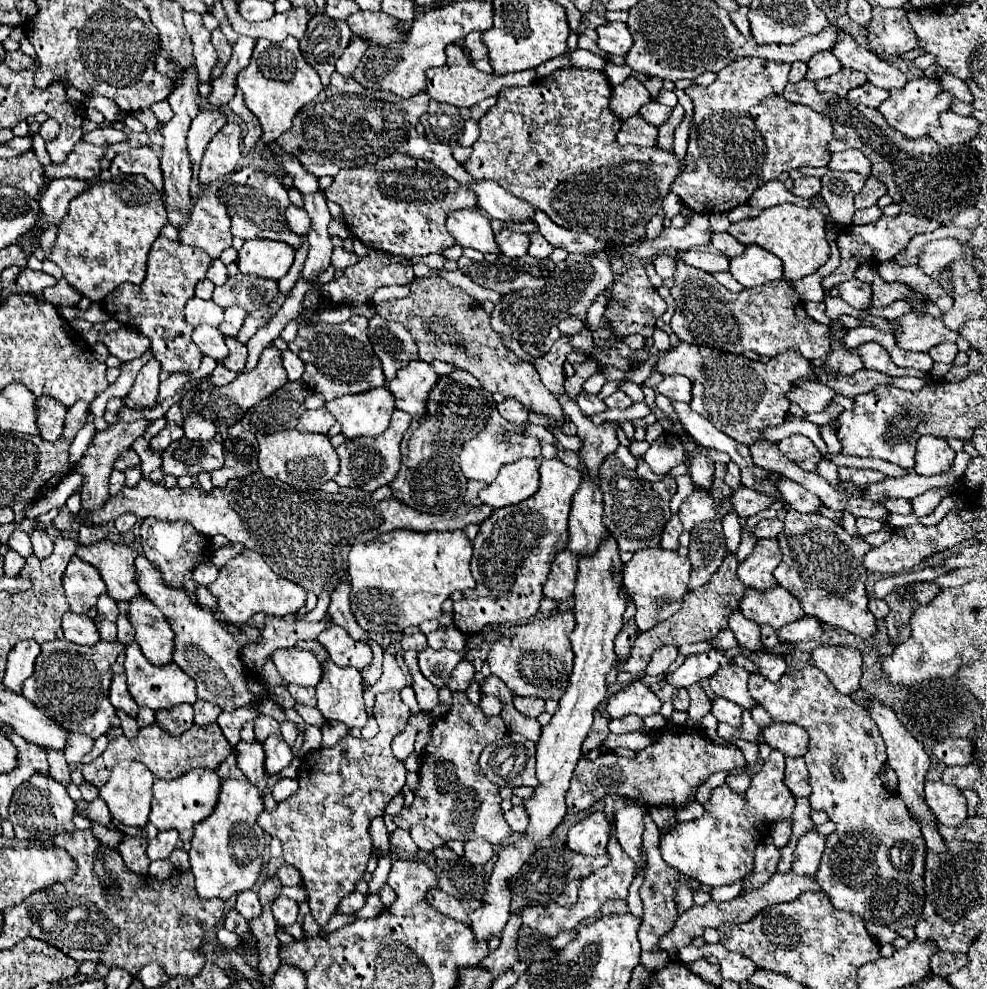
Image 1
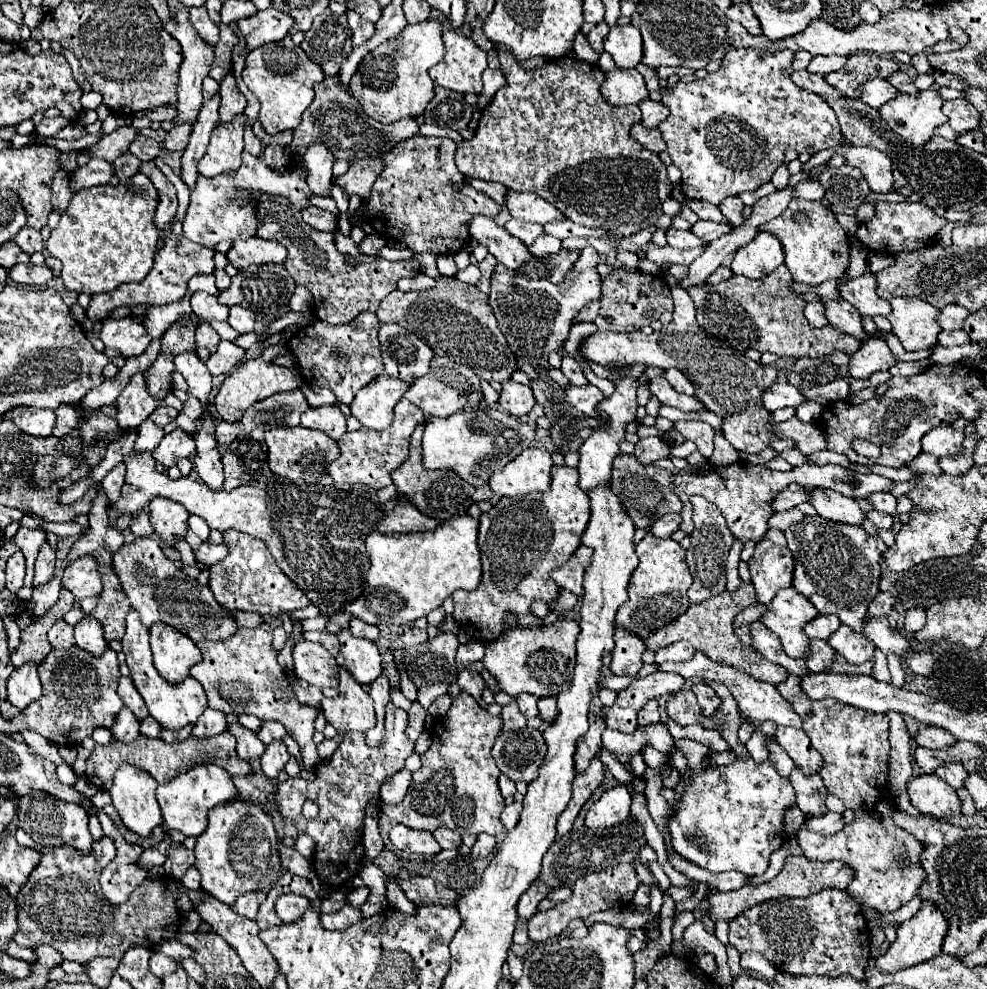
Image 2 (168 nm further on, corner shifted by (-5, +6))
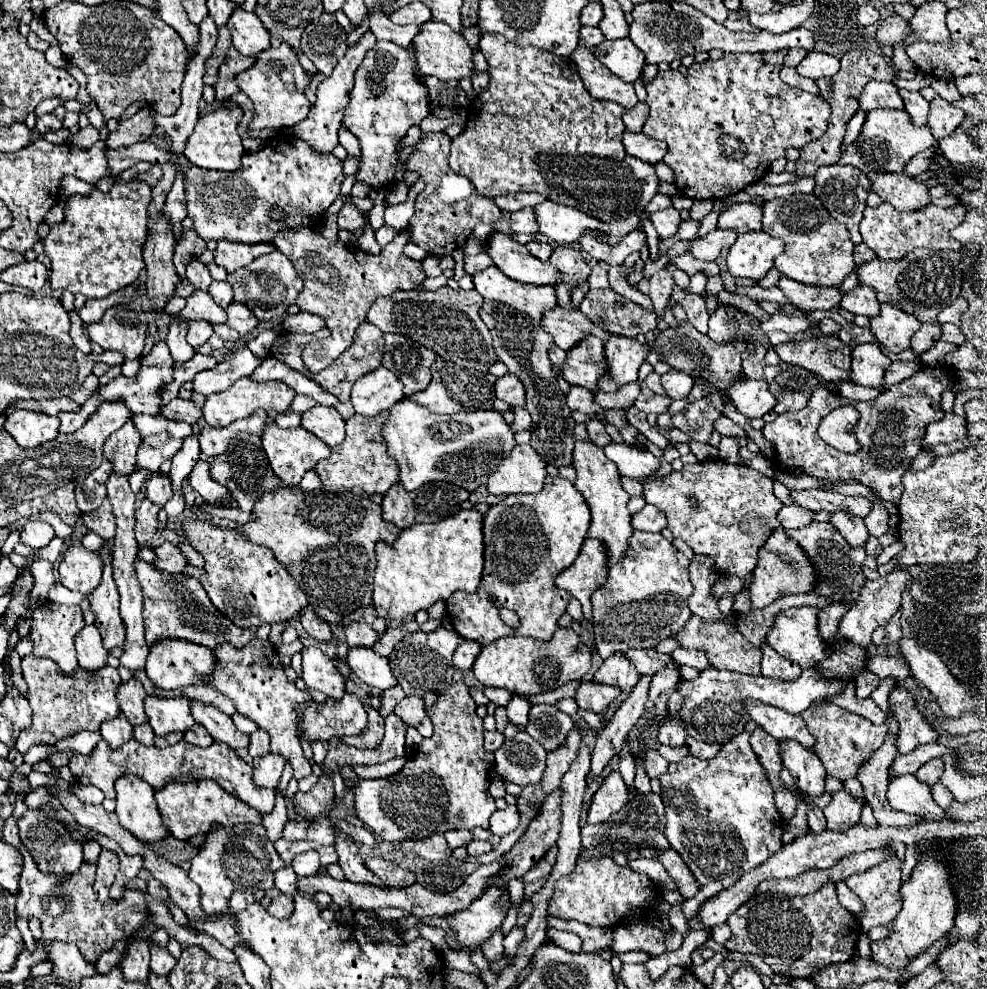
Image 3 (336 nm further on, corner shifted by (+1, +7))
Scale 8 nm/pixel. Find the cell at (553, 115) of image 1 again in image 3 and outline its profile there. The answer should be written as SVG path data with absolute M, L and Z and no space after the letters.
M482 34L480 50L482 50L482 54L488 60L490 84L488 84L488 88L484 92L480 92L472 100L472 104L468 106L468 120L466 120L464 132L452 140L448 162L450 162L450 168L454 172L466 176L474 184L474 188L476 188L476 192L480 196L492 198L492 196L498 196L498 194L538 192L538 194L542 194L544 198L548 198L548 200L552 200L556 204L566 204L566 206L572 206L572 208L580 208L580 212L588 212L588 216L598 216L598 220L614 220L616 216L630 216L632 212L644 212L646 210L648 202L658 194L660 180L658 180L656 170L654 170L652 164L644 164L642 160L636 160L636 158L628 156L628 152L622 146L622 132L626 130L624 122L622 122L622 114L626 112L624 106L620 106L616 102L610 102L610 100L592 98L586 92L584 82L582 82L582 78L578 74L578 68L576 68L576 64L570 58L560 58L560 56L554 56L552 52L538 50L538 48L520 48L520 46L508 42L500 34Z

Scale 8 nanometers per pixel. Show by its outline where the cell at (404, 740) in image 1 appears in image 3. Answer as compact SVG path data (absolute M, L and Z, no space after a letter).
M406 696L396 708L394 714L398 714L408 726L418 726L420 720L426 716L424 700L418 696Z

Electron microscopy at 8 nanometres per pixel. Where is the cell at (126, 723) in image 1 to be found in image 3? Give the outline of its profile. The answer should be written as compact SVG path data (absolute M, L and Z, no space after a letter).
M120 714L120 716L104 722L102 728L100 728L100 734L102 734L102 738L104 738L112 748L118 748L118 746L122 746L124 742L132 740L134 728L132 728L132 724L126 720L126 716Z

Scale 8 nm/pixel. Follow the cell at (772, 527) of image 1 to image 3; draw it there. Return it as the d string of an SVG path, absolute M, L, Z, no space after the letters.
M782 506L782 510L778 512L778 520L784 528L802 528L814 520L814 512L800 506Z

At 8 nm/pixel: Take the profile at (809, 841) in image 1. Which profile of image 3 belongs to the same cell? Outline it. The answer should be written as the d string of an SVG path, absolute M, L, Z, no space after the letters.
M840 790L832 794L832 802L824 808L826 816L826 828L832 832L846 832L854 824L860 822L860 810L862 810L862 800L854 800L848 792Z

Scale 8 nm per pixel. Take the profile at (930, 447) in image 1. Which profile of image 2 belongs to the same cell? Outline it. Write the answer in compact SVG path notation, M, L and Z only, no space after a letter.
M944 425L944 427L932 429L924 435L922 447L926 453L932 453L934 457L940 459L940 457L960 453L962 441L964 441L964 431L956 431L952 425Z

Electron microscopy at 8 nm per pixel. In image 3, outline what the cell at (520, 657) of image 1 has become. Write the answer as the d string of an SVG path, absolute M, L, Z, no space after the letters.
M558 628L548 642L524 636L504 636L482 646L472 670L482 686L506 688L518 696L536 696L556 690L570 680L582 680L590 670L590 650L572 628Z

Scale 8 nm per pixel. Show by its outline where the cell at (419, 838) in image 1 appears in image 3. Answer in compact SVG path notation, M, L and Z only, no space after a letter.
M450 830L444 834L450 850L456 850L458 846L466 846L470 840L472 840L472 834L470 830Z

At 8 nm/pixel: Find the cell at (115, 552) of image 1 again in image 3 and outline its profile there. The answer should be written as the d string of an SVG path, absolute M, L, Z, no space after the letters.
M136 558L136 576L144 594L144 634L148 646L156 640L164 638L180 638L194 644L202 644L206 648L216 648L220 644L232 644L242 648L252 640L252 632L246 628L236 628L222 612L216 612L216 606L208 600L202 584L192 578L180 574L168 574L154 568L154 564Z

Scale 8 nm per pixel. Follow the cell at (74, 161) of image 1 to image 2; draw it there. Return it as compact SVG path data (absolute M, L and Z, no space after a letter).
M124 125L124 127L118 127L114 133L102 137L100 143L90 147L88 151L92 153L92 157L102 157L106 161L114 161L120 155L128 153L128 147L136 137L138 137L138 131L132 125Z

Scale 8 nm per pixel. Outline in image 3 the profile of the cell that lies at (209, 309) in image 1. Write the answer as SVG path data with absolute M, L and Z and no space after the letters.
M194 292L186 298L186 308L180 312L186 320L206 320L212 324L224 324L226 312L220 308L208 292Z

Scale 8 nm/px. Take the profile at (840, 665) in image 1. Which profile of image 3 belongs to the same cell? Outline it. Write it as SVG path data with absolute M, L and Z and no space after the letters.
M902 568L902 570L890 572L890 574L882 576L882 578L868 580L868 584L864 586L864 590L862 590L862 594L860 594L860 600L858 600L858 602L848 610L848 614L840 620L840 624L838 624L838 634L840 634L844 640L848 640L848 642L852 642L852 644L856 644L856 646L860 646L860 648L868 648L868 646L870 646L870 634L872 634L878 626L886 624L886 622L898 612L898 608L900 608L900 596L902 596L902 592L904 592L904 588L906 588L908 576L910 576L910 574Z

